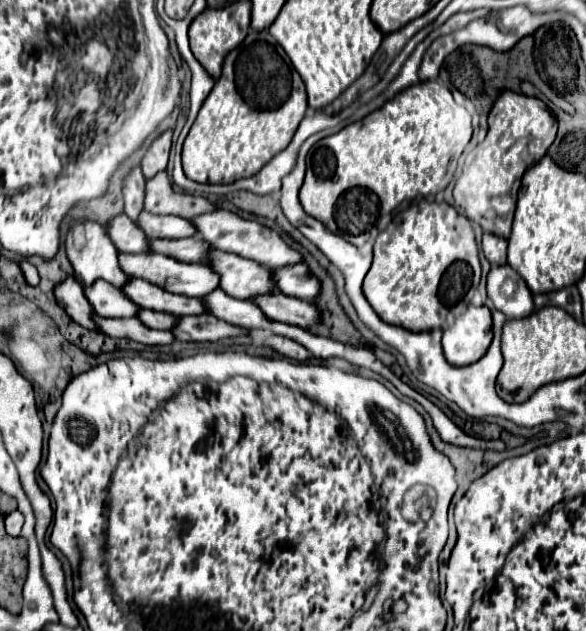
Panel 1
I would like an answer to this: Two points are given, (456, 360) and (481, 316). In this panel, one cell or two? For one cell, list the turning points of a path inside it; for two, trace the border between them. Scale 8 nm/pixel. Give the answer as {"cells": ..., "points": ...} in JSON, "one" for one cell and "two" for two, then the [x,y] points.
{"cells":"one","points":[[471,340]]}

